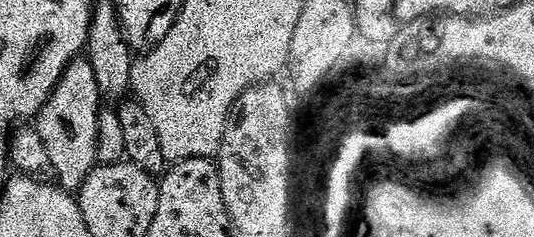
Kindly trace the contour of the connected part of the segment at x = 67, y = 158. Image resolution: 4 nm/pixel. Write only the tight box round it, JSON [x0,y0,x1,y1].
[36,58,104,194]

